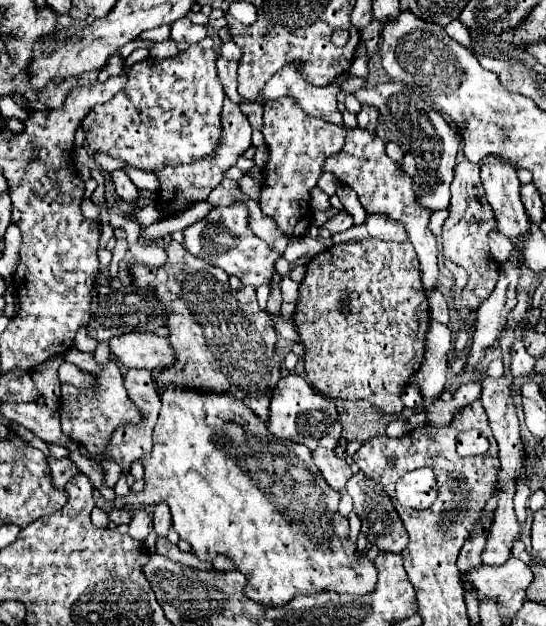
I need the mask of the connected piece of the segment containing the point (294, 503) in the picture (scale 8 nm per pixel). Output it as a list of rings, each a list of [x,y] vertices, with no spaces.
[[[164,385],[160,391],[160,401],[162,401],[162,409],[158,415],[158,423],[154,427],[154,447],[148,455],[140,457],[140,463],[144,465],[144,481],[146,481],[146,489],[142,492],[130,493],[126,497],[118,497],[114,501],[107,501],[102,506],[102,510],[109,513],[112,509],[136,509],[138,505],[146,505],[146,503],[160,503],[164,501],[170,507],[172,513],[172,527],[176,529],[176,533],[180,535],[180,539],[188,539],[192,545],[192,551],[202,559],[202,561],[212,561],[214,555],[218,553],[226,553],[234,559],[236,567],[240,573],[244,573],[248,577],[248,587],[246,587],[246,597],[262,603],[266,607],[280,607],[286,605],[294,595],[314,595],[318,591],[324,589],[332,589],[338,593],[350,593],[350,595],[364,595],[368,591],[374,589],[376,585],[376,567],[368,561],[368,559],[356,559],[356,545],[350,541],[348,537],[348,519],[344,519],[338,513],[338,499],[340,495],[336,491],[332,491],[320,471],[314,467],[312,463],[312,453],[310,449],[306,449],[304,445],[298,443],[288,443],[282,441],[274,435],[270,435],[270,431],[266,429],[266,423],[262,419],[258,419],[258,415],[254,415],[244,403],[240,403],[238,399],[234,399],[234,395],[226,395],[226,393],[206,393],[206,391],[194,391],[192,387],[178,387],[178,385]]]

